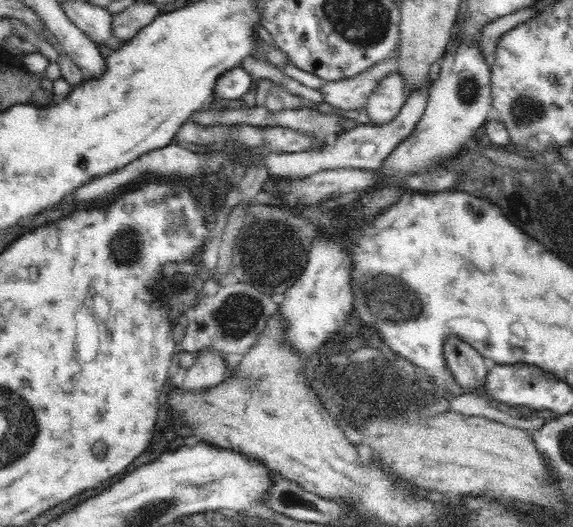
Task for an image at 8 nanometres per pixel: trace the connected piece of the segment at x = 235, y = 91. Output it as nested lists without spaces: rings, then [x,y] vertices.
[[[242,67],[226,70],[216,80],[214,86],[214,98],[224,98],[225,100],[250,98],[253,90],[253,78]]]

